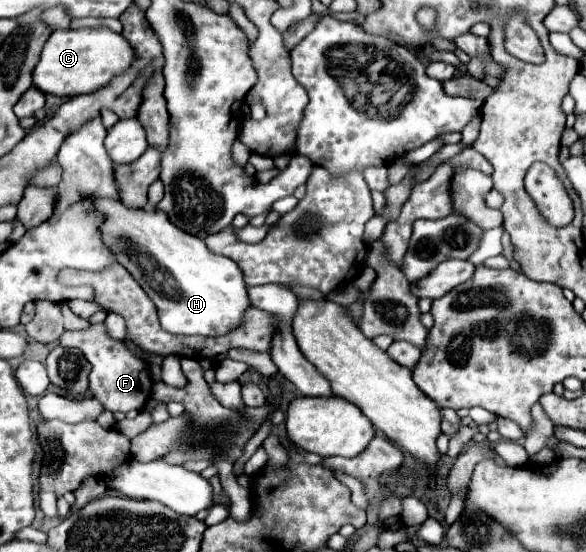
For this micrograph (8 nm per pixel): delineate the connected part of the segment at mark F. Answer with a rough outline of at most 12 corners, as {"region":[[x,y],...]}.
{"region":[[105,323],[65,331],[93,365],[89,391],[107,411],[141,411],[149,363]]}

